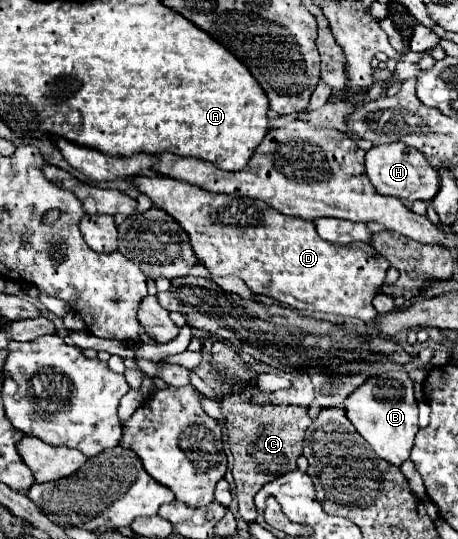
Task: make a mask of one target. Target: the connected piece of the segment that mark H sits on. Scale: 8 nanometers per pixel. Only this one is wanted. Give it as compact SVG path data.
M402 141L372 147L366 153L366 175L378 193L392 195L392 197L406 199L406 201L416 201L416 199L430 201L438 193L438 187L440 187L438 173L428 163L428 159L414 147L404 145Z

